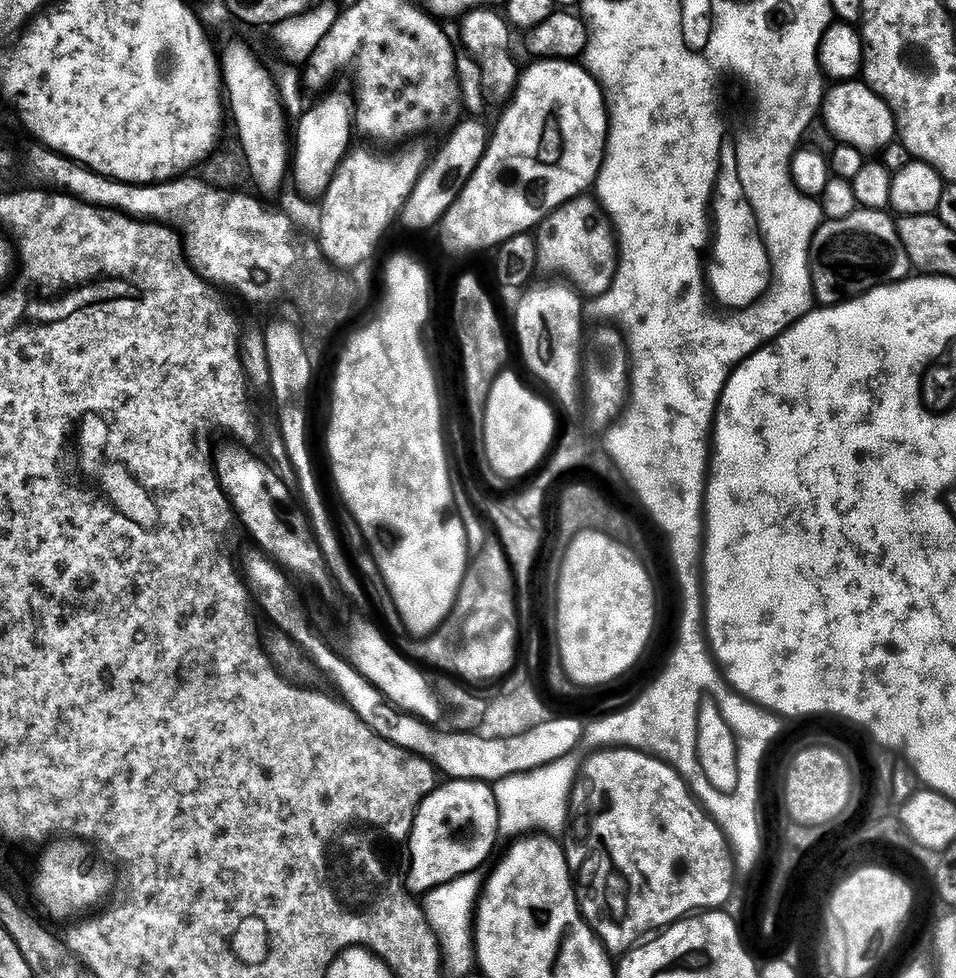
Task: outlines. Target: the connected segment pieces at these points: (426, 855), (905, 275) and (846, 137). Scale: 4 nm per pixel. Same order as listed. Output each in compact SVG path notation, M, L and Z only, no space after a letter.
M451 780L443 784L429 793L420 804L415 816L415 826L409 836L410 868L408 872L406 870L405 884L416 896L425 895L440 885L449 884L466 873L479 871L493 852L497 838L500 838L500 815L491 785L479 780Z
M860 208L850 214L850 218L825 220L812 239L812 294L820 306L842 304L884 284L897 284L900 280L909 279L913 272L906 246L902 246L902 238L896 229L896 220L887 211Z
M836 82L827 89L822 105L822 124L829 128L841 144L854 146L865 154L883 153L897 139L896 119L890 106L863 82Z

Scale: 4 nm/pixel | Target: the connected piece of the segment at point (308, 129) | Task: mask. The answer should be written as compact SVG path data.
M332 92L299 117L300 126L294 130L294 176L302 191L316 198L323 197L344 157L353 147L354 100L344 92Z

